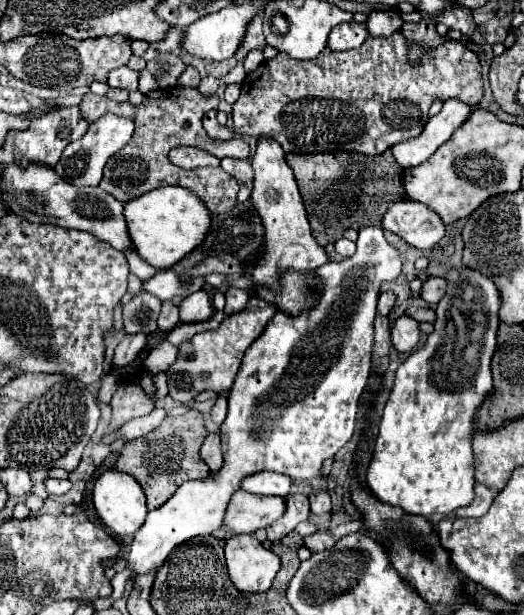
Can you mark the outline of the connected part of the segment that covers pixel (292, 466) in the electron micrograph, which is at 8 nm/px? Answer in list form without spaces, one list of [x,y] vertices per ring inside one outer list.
[[[364,227],[364,229],[360,229],[360,237],[358,237],[356,245],[358,245],[358,249],[356,249],[356,253],[354,253],[352,257],[348,257],[348,259],[344,259],[344,261],[340,261],[340,263],[338,263],[338,261],[332,261],[330,265],[322,265],[322,267],[316,271],[316,275],[322,279],[322,297],[320,297],[320,301],[318,301],[318,305],[316,305],[314,309],[310,309],[310,311],[306,311],[306,313],[300,313],[298,317],[290,317],[290,315],[278,311],[278,313],[274,315],[274,319],[268,323],[268,327],[264,329],[264,333],[258,337],[258,341],[254,341],[254,343],[246,349],[244,361],[242,361],[242,365],[240,365],[240,371],[238,371],[238,375],[236,375],[236,379],[234,379],[234,385],[232,385],[232,389],[230,389],[230,393],[228,393],[228,417],[226,417],[226,421],[224,421],[222,427],[220,427],[222,453],[224,453],[224,465],[222,465],[222,469],[220,469],[216,475],[208,477],[206,481],[200,481],[200,483],[198,483],[198,481],[186,481],[186,483],[174,493],[174,497],[170,497],[170,501],[166,501],[166,505],[162,505],[162,507],[158,507],[158,509],[154,509],[154,511],[148,513],[146,523],[144,523],[144,525],[136,531],[136,535],[134,535],[132,549],[130,549],[130,553],[128,553],[128,565],[126,565],[126,567],[132,571],[130,579],[136,579],[138,575],[146,575],[146,573],[156,573],[156,571],[162,567],[164,559],[170,555],[170,551],[172,551],[176,545],[180,545],[180,543],[184,543],[184,541],[188,541],[188,539],[192,539],[192,537],[198,537],[198,535],[212,535],[212,533],[222,525],[222,519],[224,519],[224,515],[226,515],[226,507],[228,507],[230,495],[240,489],[240,479],[242,479],[242,477],[268,469],[268,471],[284,473],[284,475],[288,475],[288,477],[292,477],[292,479],[312,479],[312,477],[318,477],[318,475],[320,475],[322,463],[324,463],[326,459],[332,459],[332,457],[350,441],[350,437],[352,437],[352,433],[354,433],[354,423],[356,423],[356,413],[358,413],[358,401],[360,401],[360,395],[362,395],[362,391],[364,391],[364,387],[366,387],[366,383],[368,383],[368,375],[370,375],[368,371],[370,371],[370,357],[372,357],[372,321],[374,321],[374,315],[376,315],[376,301],[378,301],[380,285],[382,285],[384,281],[394,281],[394,279],[400,275],[400,267],[402,267],[402,261],[400,261],[398,251],[388,245],[388,241],[384,239],[384,231],[382,231],[380,227]]]

